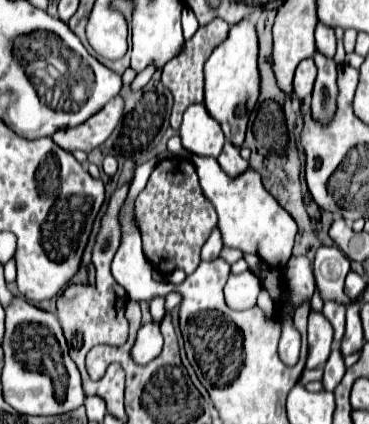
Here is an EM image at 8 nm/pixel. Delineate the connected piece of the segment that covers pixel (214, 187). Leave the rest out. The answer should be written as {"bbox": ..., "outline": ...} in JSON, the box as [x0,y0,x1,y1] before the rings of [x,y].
{"bbox":[191,157,297,302],"outline":[[[191,157],[191,163],[197,169],[203,193],[217,209],[218,227],[223,233],[223,243],[243,253],[263,255],[265,263],[261,263],[255,275],[261,279],[261,285],[267,289],[272,301],[277,302],[281,297],[281,271],[277,267],[285,267],[287,259],[291,257],[293,239],[297,235],[297,225],[293,217],[263,187],[257,171],[247,169],[245,175],[239,175],[239,179],[227,179],[215,159]]]}

